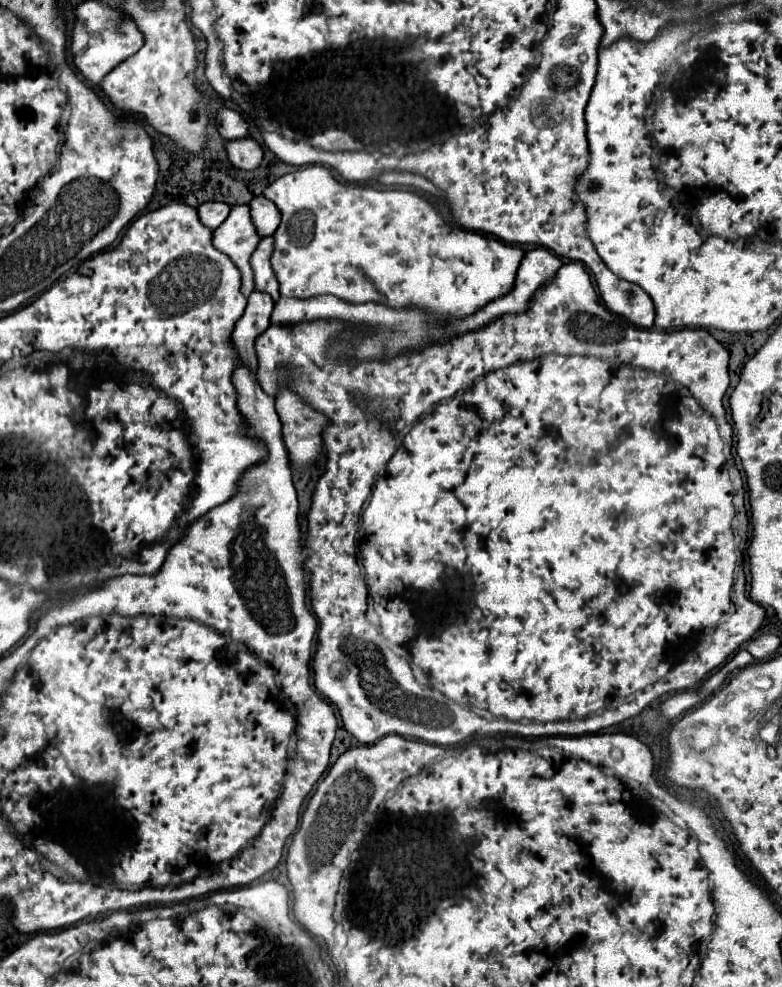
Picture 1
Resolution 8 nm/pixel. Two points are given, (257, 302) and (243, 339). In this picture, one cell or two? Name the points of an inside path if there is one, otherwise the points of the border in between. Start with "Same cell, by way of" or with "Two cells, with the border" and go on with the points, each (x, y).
Same cell, by way of (245, 327)

